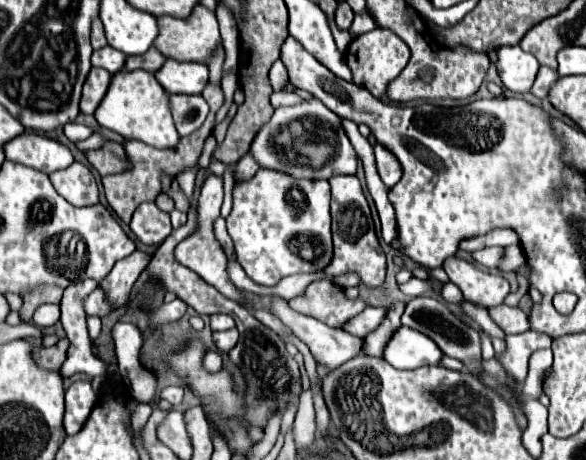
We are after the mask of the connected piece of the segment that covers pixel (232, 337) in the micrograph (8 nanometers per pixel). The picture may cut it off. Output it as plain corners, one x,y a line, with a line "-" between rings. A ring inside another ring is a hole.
228,329
228,331
220,331
220,333
212,333
212,339
214,339
216,347
222,353
228,353
238,341
238,331
236,329

